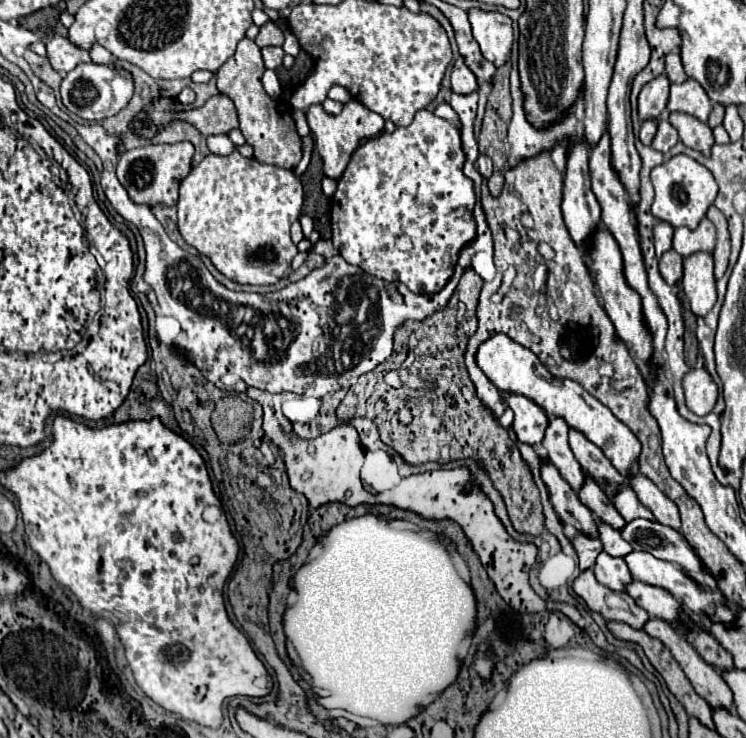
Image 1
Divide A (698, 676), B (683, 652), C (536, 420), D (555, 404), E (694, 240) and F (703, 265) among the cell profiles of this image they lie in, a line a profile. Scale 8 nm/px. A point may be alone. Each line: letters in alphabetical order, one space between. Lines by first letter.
A B
C
D
E
F

